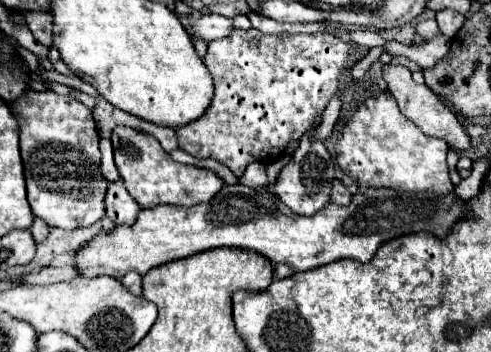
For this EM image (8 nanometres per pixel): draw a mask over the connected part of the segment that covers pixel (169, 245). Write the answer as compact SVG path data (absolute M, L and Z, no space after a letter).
M297 141L290 142L284 156L268 166L268 194L258 194L256 190L244 188L242 184L226 184L206 204L196 204L192 208L162 204L156 208L140 210L138 220L132 226L114 226L110 232L102 230L90 242L82 244L74 252L74 268L86 278L102 274L122 278L132 270L144 276L150 268L162 266L172 260L188 258L192 254L218 246L236 246L252 248L266 256L270 262L286 262L294 268L294 272L304 272L342 258L368 262L382 242L408 234L412 232L410 228L428 230L438 238L444 238L448 230L464 218L466 204L454 192L450 192L448 196L432 198L424 192L400 194L388 188L372 188L366 194L354 194L348 206L328 204L310 218L300 216L298 220L292 220L284 214L280 218L272 218L274 212L278 214L274 206L276 196L272 194L274 178L278 176L282 166L290 162L298 146Z

